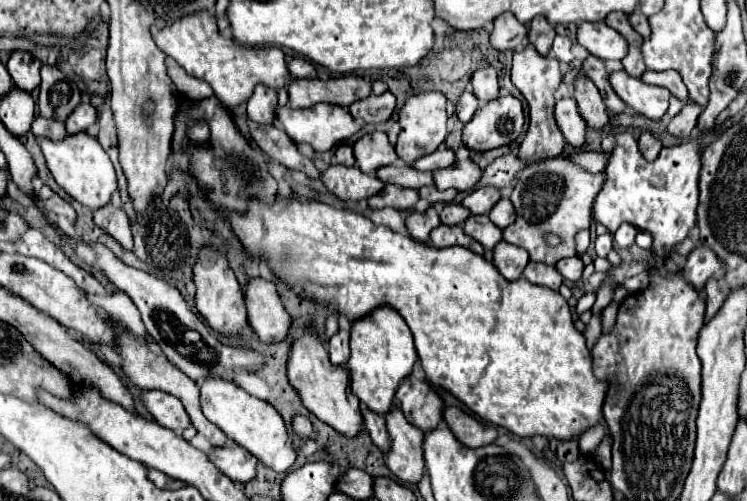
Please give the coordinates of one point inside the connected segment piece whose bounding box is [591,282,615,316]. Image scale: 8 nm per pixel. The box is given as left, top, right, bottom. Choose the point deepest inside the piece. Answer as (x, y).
(605, 295)

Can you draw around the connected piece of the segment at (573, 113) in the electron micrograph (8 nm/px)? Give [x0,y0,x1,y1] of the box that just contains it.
[555,98,587,148]

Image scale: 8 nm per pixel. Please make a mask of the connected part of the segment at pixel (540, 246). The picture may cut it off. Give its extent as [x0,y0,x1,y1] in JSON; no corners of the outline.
[503,158,603,264]

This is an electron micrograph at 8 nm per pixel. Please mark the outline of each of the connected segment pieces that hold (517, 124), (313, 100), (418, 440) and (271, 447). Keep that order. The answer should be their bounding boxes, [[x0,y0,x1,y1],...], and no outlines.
[[463,96,523,152],[289,76,371,108],[387,406,425,484],[197,378,295,472]]

